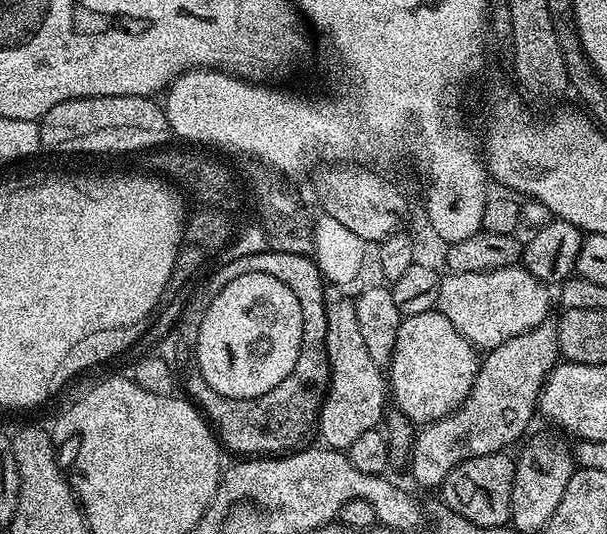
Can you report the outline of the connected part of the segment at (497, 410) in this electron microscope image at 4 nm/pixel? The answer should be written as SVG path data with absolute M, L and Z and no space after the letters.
M553 322L535 326L488 349L477 365L473 388L461 407L442 420L424 425L416 433L411 449L414 482L421 488L440 489L455 466L483 454L505 452L508 444L515 443L521 435L524 437L525 427L533 420L533 412L535 416L538 411L545 381L558 363L557 326Z

